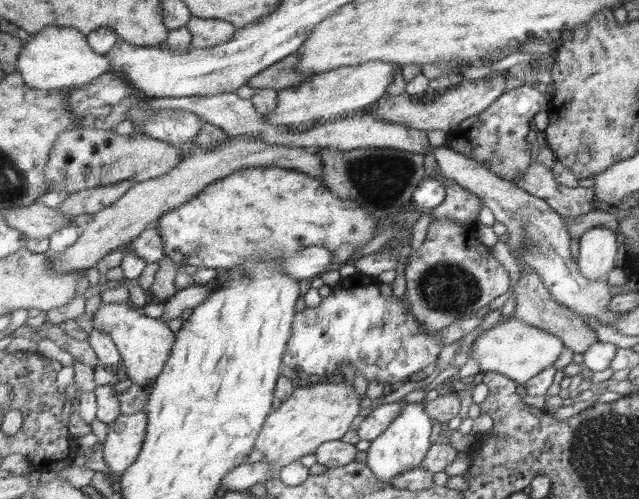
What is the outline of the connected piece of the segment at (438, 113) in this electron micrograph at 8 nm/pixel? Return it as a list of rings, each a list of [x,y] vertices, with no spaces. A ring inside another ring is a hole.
[[[498,71],[491,72],[488,76],[478,80],[463,79],[455,88],[430,102],[415,101],[406,92],[397,96],[391,96],[386,92],[380,100],[377,100],[375,104],[364,111],[369,112],[371,110],[381,120],[387,120],[387,122],[405,124],[405,126],[411,126],[425,132],[439,129],[439,131],[446,131],[447,133],[461,125],[463,120],[487,109],[501,95],[507,93],[507,73],[506,71]]]

